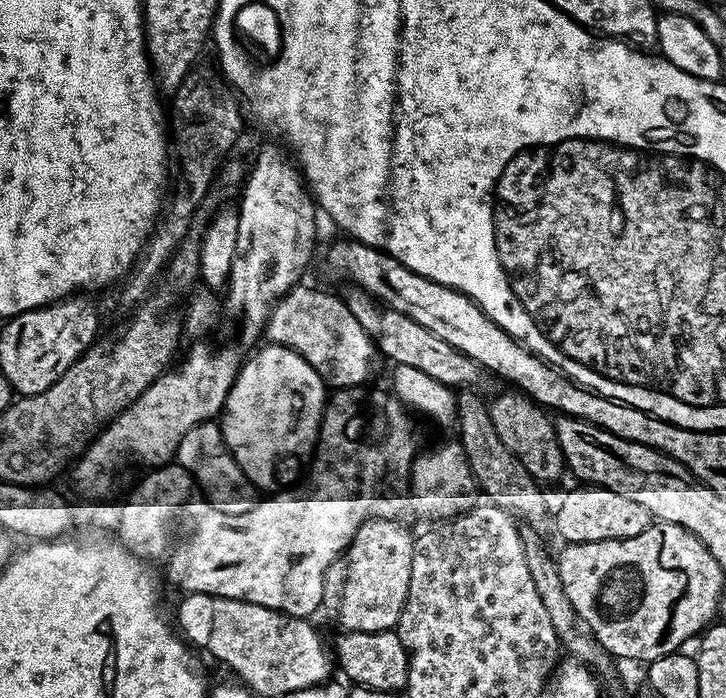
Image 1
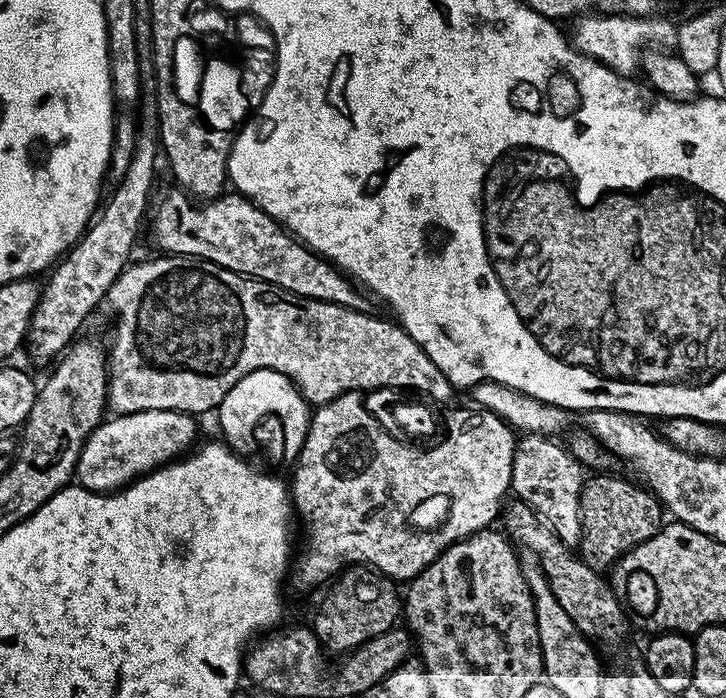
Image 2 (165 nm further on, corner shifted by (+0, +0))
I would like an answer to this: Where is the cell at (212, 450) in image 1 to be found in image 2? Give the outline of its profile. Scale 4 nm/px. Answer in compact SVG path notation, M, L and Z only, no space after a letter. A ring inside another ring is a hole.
M142 410L111 418L92 431L76 463L75 483L91 492L115 492L126 488L147 472L180 459L197 443L196 424L192 421L195 419L187 412Z

